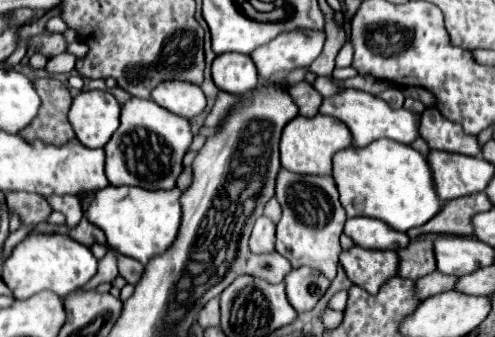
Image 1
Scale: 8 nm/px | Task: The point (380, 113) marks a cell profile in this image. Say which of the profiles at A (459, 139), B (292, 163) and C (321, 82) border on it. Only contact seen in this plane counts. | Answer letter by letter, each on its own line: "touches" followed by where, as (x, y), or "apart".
A: touches (419, 125)
B: touches (343, 123)
C: touches (335, 94)

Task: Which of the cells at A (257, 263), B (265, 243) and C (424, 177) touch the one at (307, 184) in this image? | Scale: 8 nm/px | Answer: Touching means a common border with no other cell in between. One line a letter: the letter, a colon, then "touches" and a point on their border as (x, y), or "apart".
A: touches (284, 258)
B: touches (274, 236)
C: touches (339, 196)

